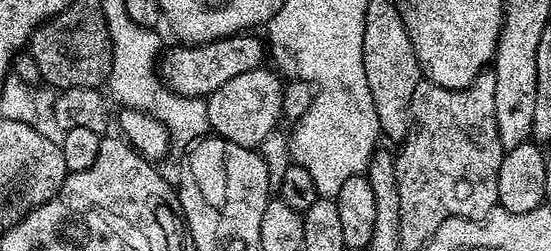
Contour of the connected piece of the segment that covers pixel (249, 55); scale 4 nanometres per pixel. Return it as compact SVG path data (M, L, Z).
M235 33L232 37L222 37L221 39L217 39L216 41L206 41L205 43L201 43L200 45L188 45L186 43L176 44L176 49L171 49L162 54L161 60L157 66L159 70L159 76L163 79L163 84L167 86L167 88L172 89L172 91L177 94L179 97L201 97L208 98L211 96L213 91L217 91L217 87L221 87L221 83L229 83L229 79L233 79L236 75L241 75L245 71L249 71L250 69L258 69L260 66L264 64L265 61L265 41L262 36L259 37L247 37L251 35L244 35L243 33Z

